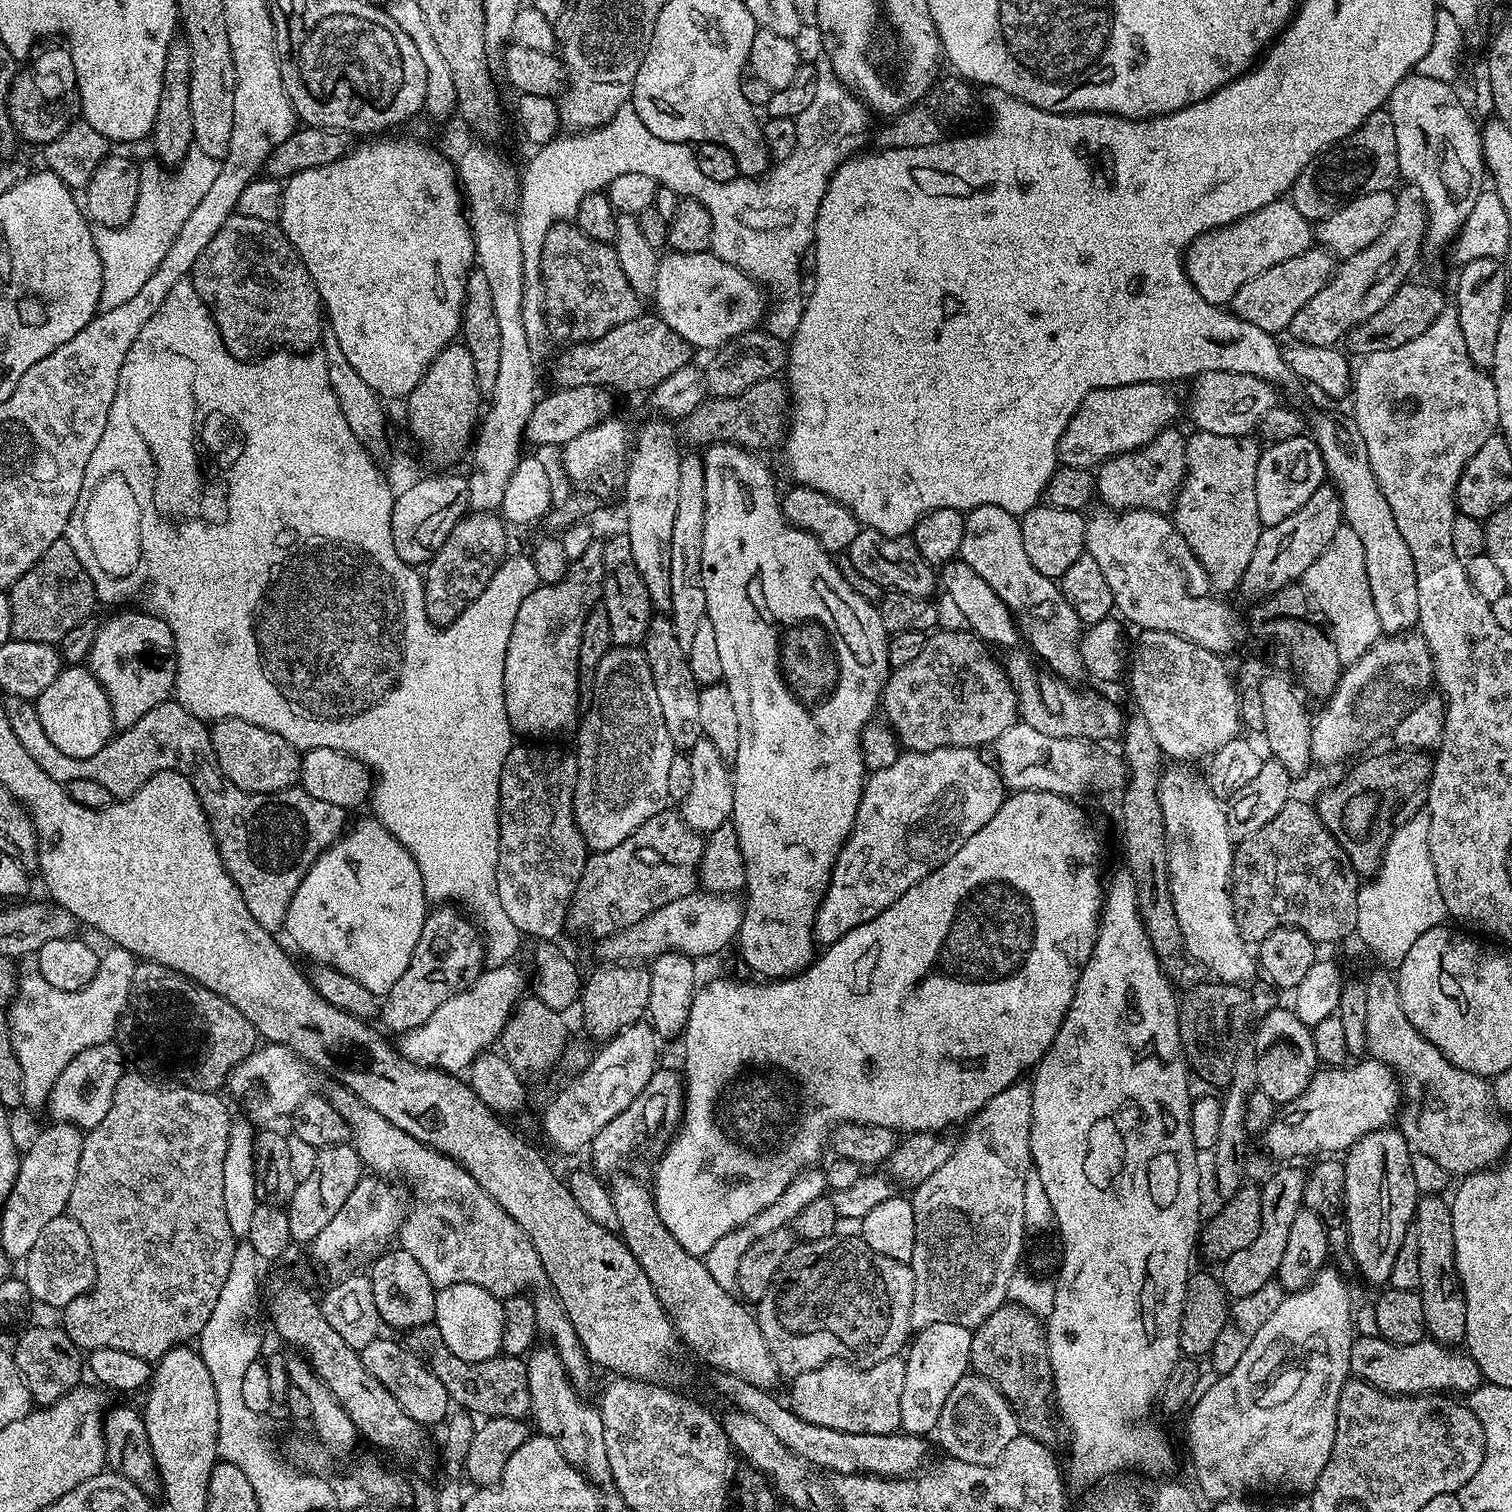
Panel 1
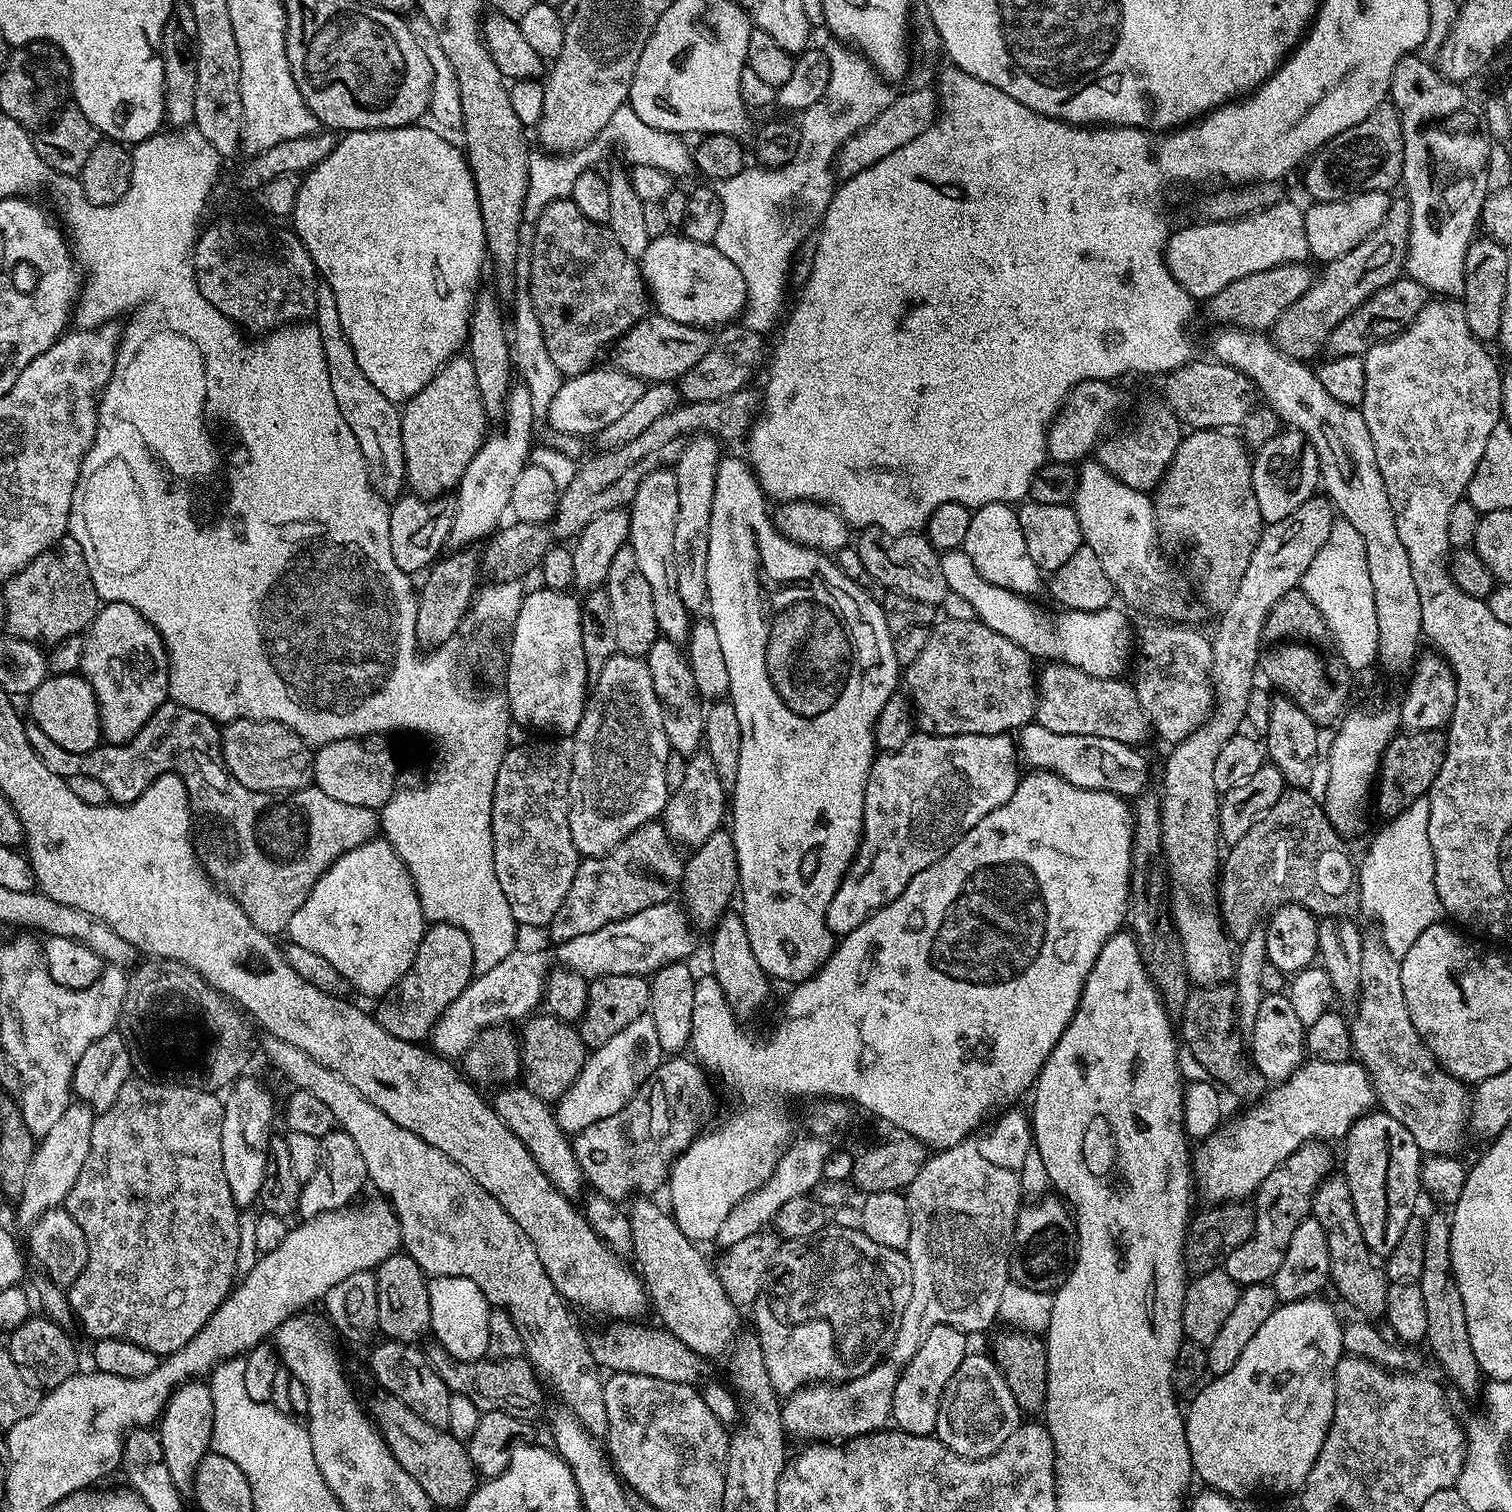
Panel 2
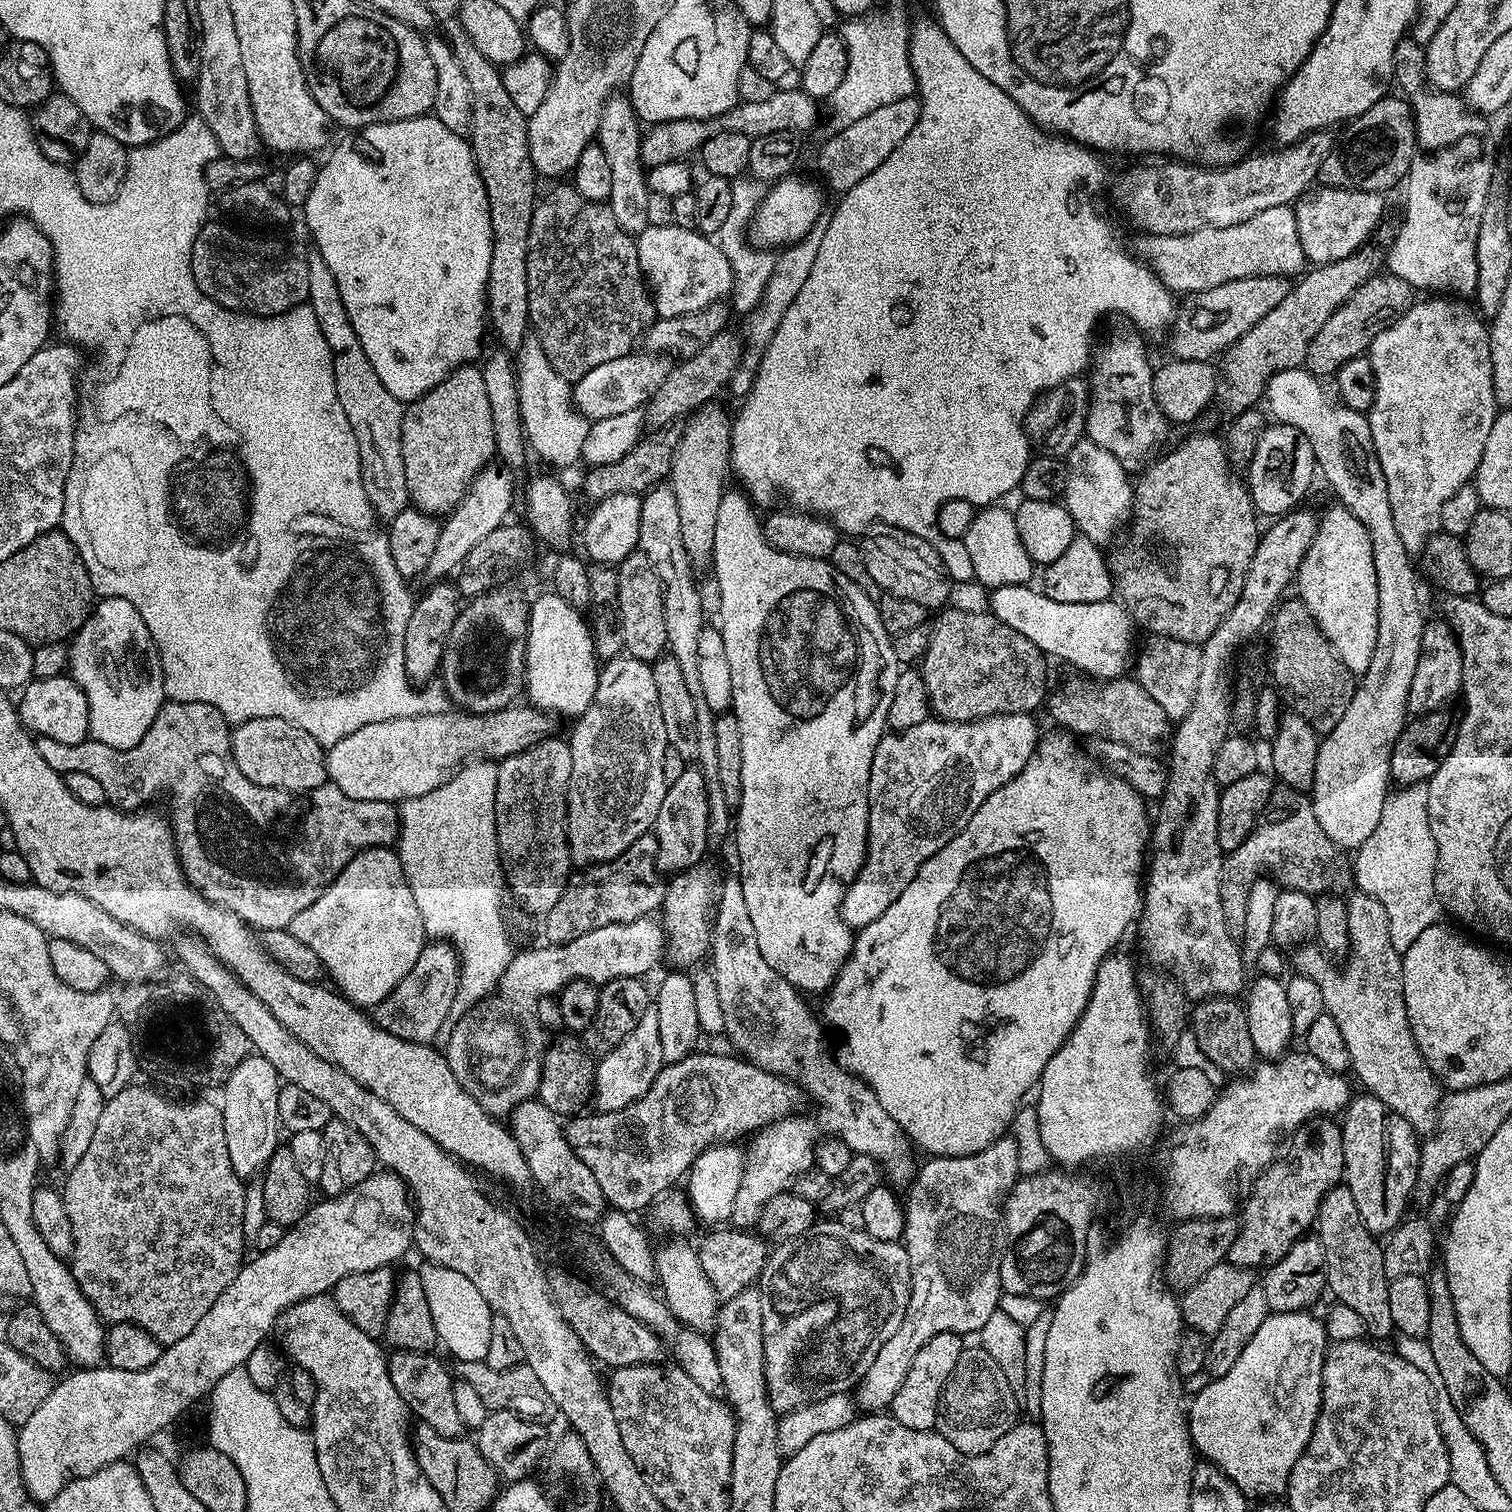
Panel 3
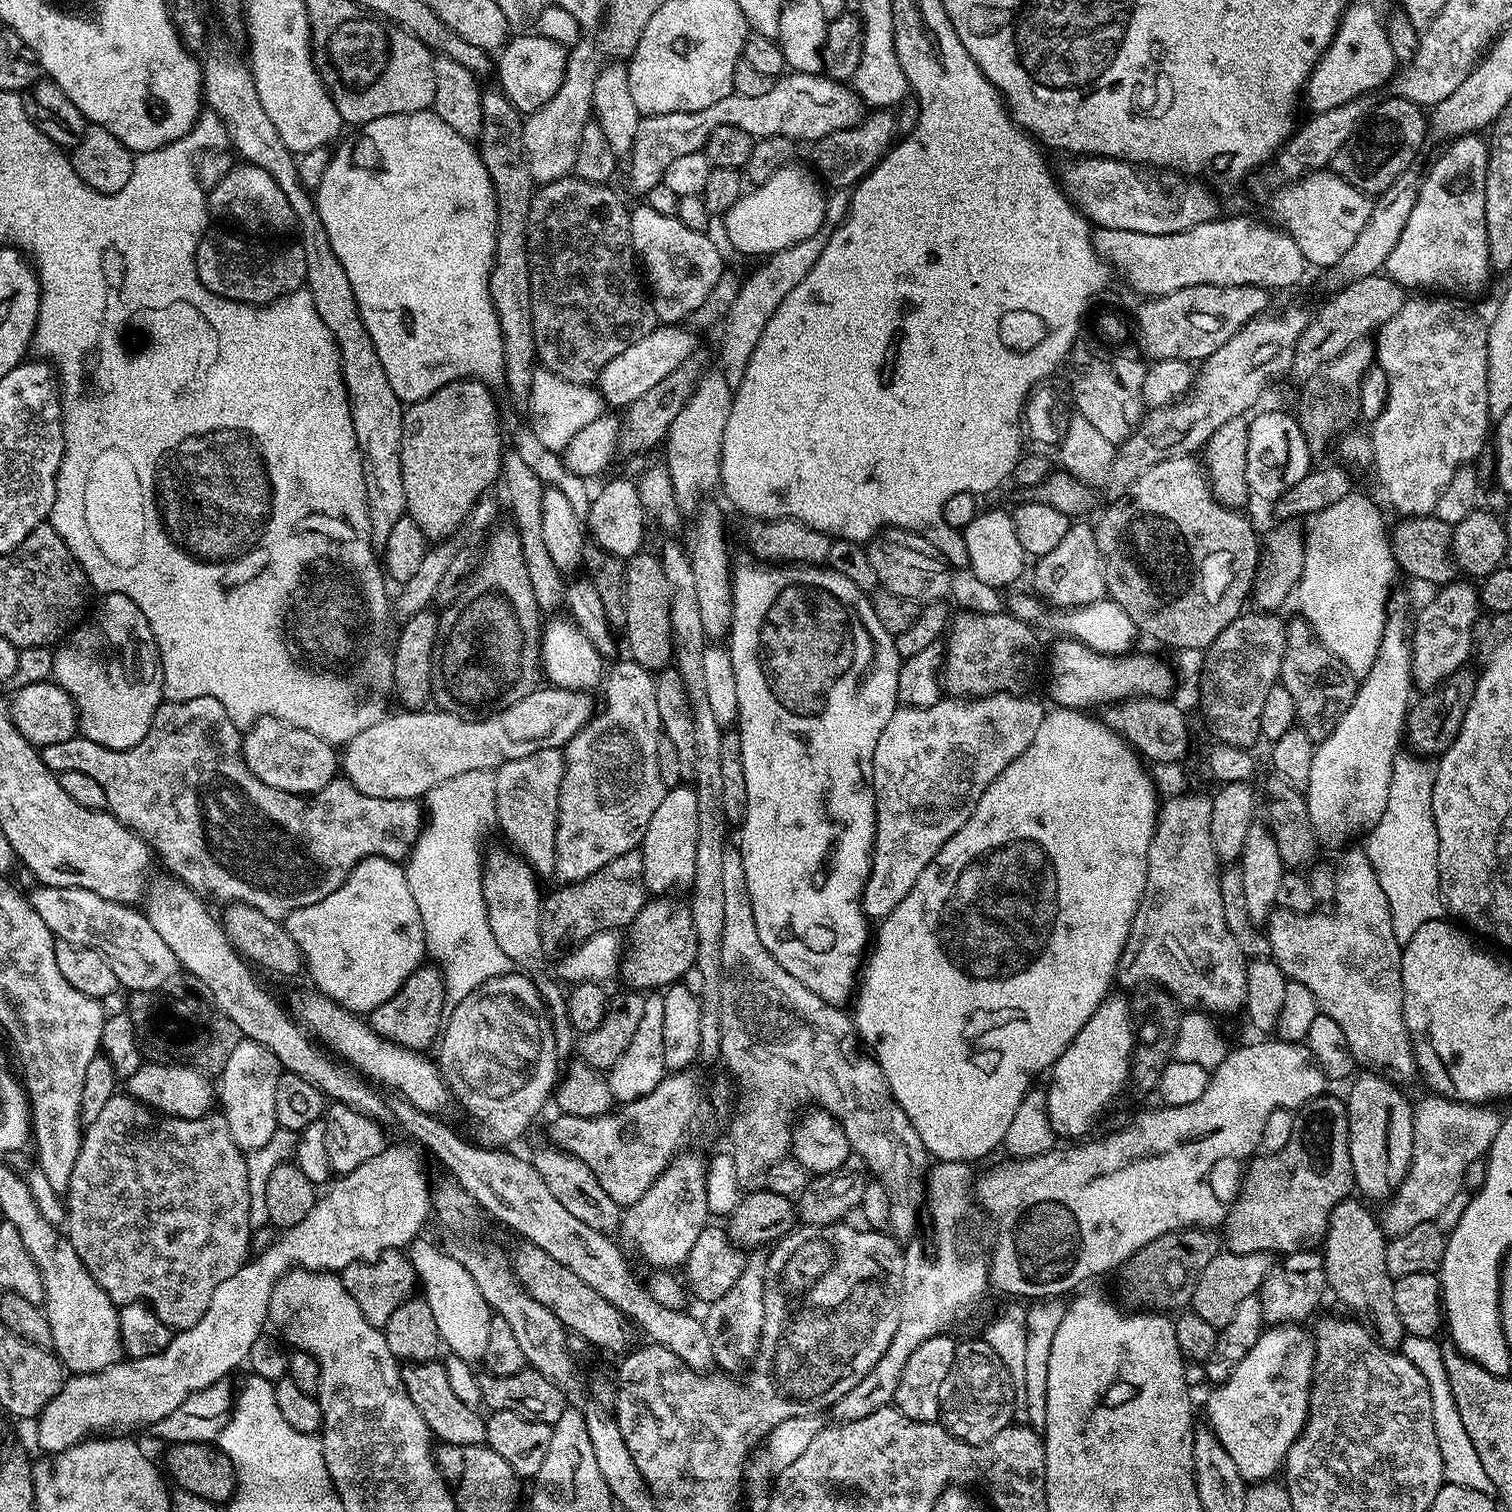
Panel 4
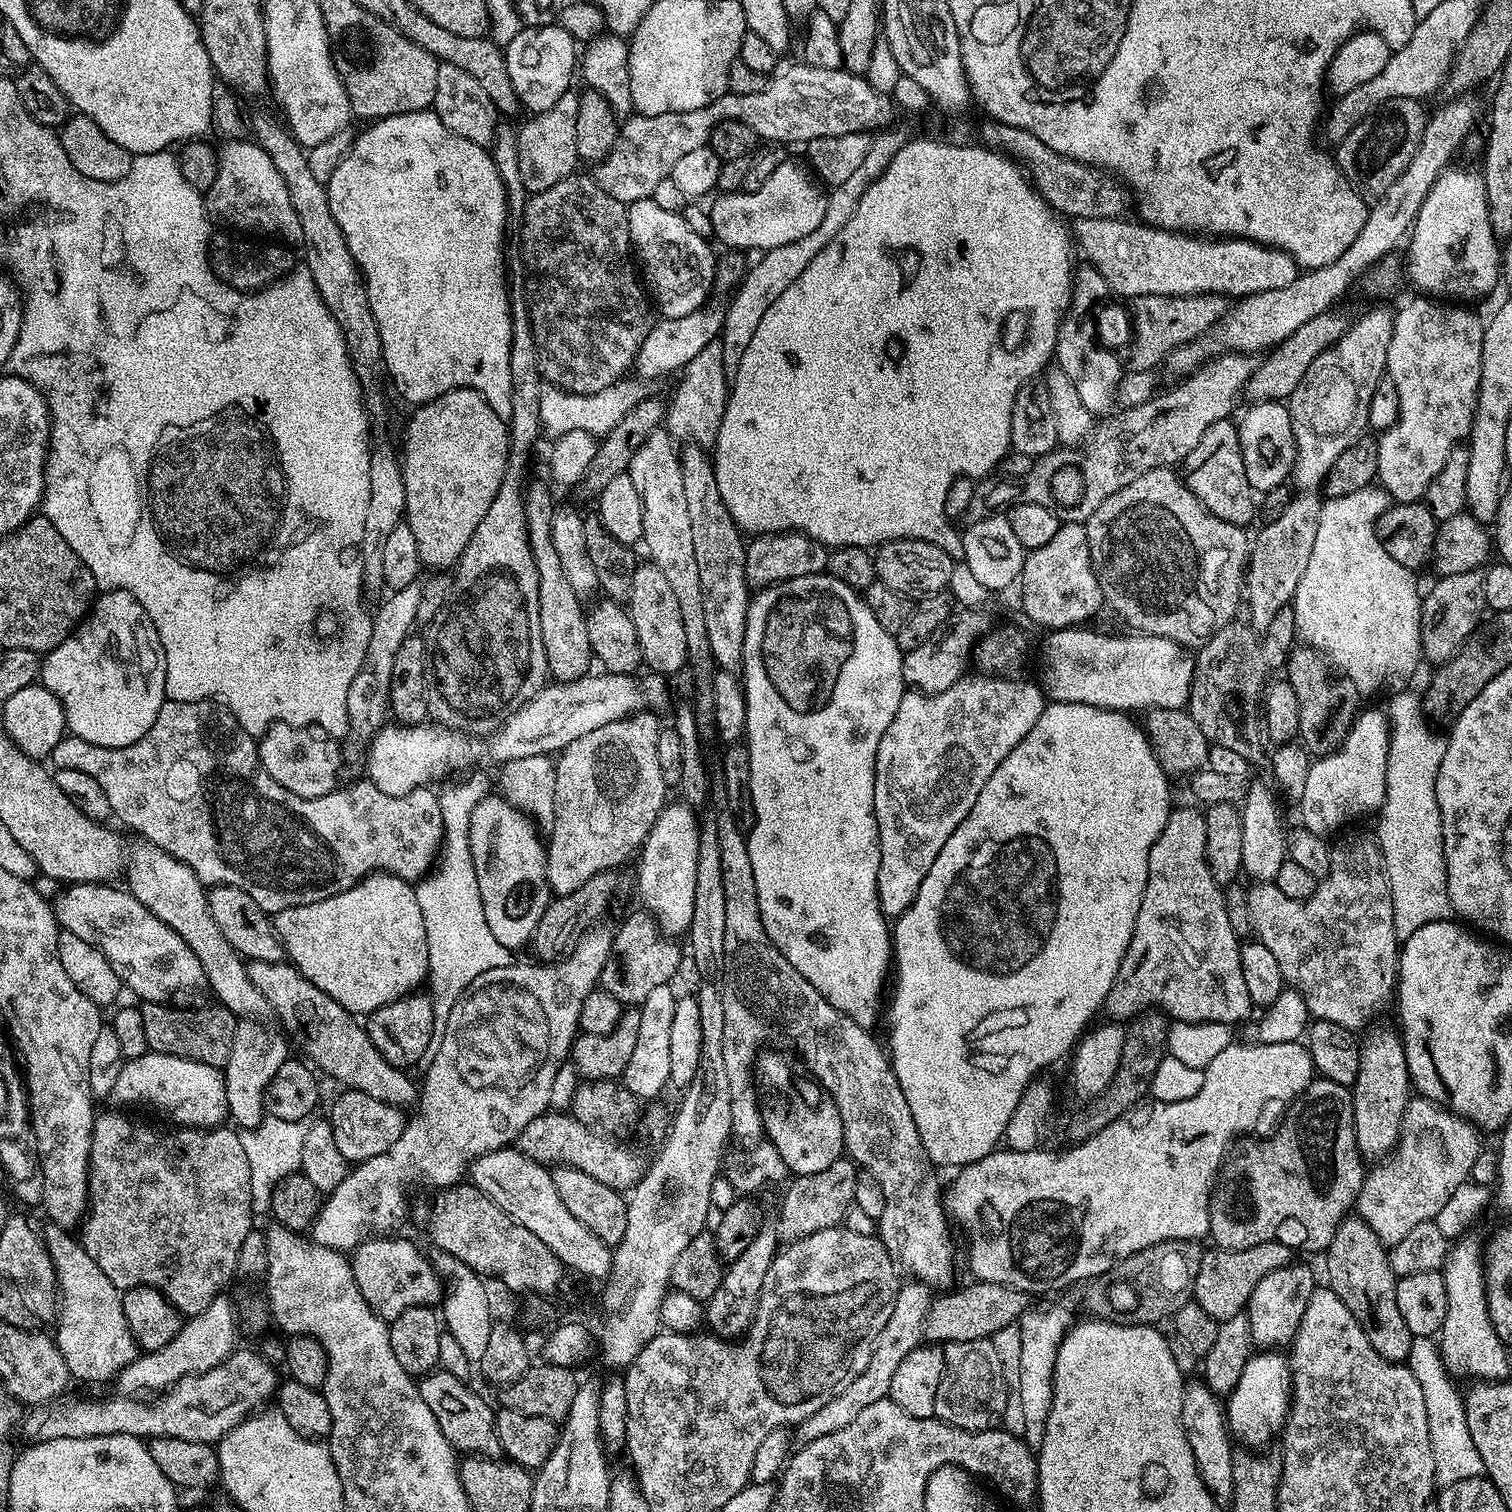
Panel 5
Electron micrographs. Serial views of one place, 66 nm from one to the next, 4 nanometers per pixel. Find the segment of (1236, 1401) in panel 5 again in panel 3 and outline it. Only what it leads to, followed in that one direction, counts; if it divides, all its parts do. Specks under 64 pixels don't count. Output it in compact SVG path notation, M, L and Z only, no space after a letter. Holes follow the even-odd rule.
M1308 1310L1302 1312L1272 1312L1269 1314L1266 1322L1262 1322L1262 1326L1258 1326L1254 1338L1250 1338L1250 1342L1246 1342L1246 1350L1242 1350L1238 1362L1234 1362L1234 1366L1230 1366L1230 1370L1226 1370L1226 1374L1212 1378L1205 1389L1191 1397L1190 1403L1187 1405L1188 1433L1192 1439L1193 1449L1199 1455L1201 1452L1204 1455L1201 1457L1207 1463L1215 1464L1216 1467L1221 1468L1226 1474L1226 1478L1230 1478L1230 1482L1234 1482L1234 1486L1238 1486L1238 1490L1246 1498L1253 1498L1252 1496L1260 1496L1256 1498L1283 1497L1288 1491L1288 1479L1294 1470L1294 1462L1298 1462L1298 1458L1302 1458L1302 1454L1314 1434L1314 1426L1321 1406L1322 1366L1330 1347L1330 1341L1328 1331L1324 1328L1323 1319L1319 1315L1311 1316L1312 1314Z

